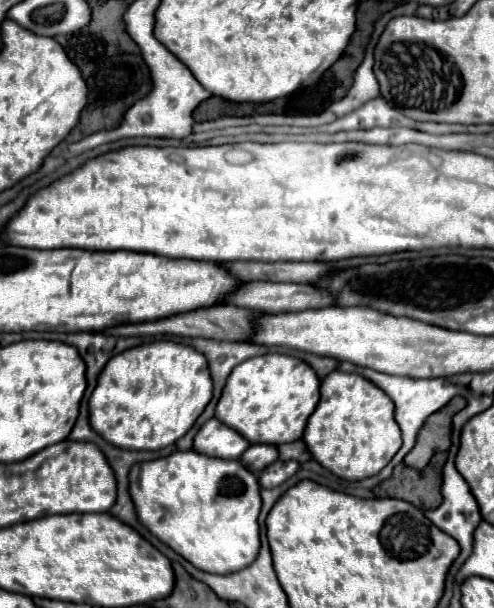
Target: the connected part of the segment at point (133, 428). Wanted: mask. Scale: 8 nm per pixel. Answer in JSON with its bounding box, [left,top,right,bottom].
[90,340,212,450]

